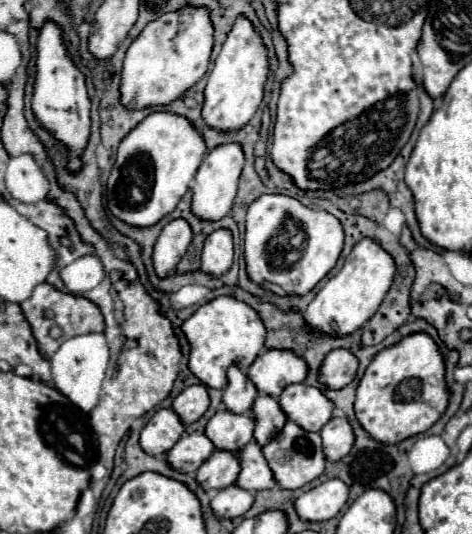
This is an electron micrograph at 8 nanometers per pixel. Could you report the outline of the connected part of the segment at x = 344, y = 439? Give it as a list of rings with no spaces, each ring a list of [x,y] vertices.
[[[335,417],[331,419],[321,431],[321,441],[323,441],[323,453],[327,461],[339,461],[343,459],[351,447],[353,447],[353,431],[347,423],[347,419]]]

